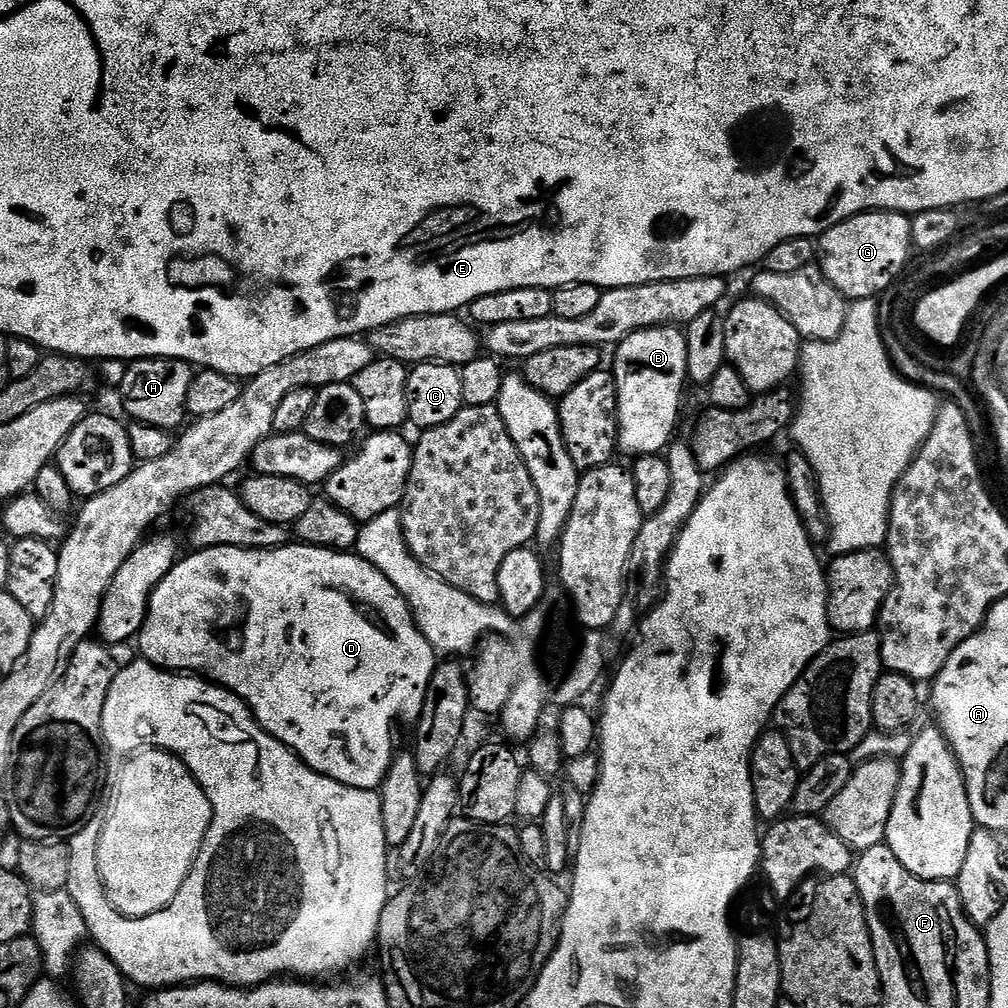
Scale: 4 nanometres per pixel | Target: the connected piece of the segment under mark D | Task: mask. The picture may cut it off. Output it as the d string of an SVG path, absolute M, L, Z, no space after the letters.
M289 542L282 548L266 550L218 546L202 548L191 554L193 556L185 555L177 560L170 574L166 574L166 578L162 578L162 582L152 591L148 616L140 627L139 655L158 668L177 674L195 674L227 688L251 708L256 721L264 727L268 735L285 744L314 771L351 788L379 789L387 778L394 759L392 727L399 716L404 720L412 720L411 722L419 721L424 709L426 690L438 663L438 654L418 630L415 620L412 619L412 609L404 601L404 595L369 560L363 560L359 554L333 552L331 548L315 548L309 544Z

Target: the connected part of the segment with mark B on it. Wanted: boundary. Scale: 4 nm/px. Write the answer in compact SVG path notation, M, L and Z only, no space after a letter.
M679 327L644 328L630 334L615 345L616 368L616 415L620 422L618 448L621 453L639 458L663 453L673 443L672 431L676 428L676 419L680 416L680 395L688 380L688 338Z

